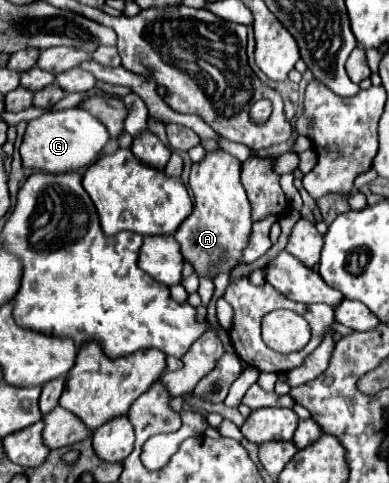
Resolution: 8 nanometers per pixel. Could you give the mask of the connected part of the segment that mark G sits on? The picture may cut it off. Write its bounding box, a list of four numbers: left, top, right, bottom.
[19,106,109,174]

